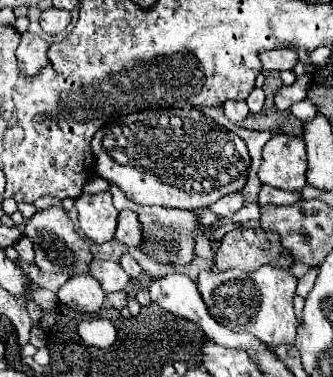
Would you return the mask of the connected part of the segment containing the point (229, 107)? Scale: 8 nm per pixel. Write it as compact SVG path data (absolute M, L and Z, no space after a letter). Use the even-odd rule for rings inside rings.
M226 101L222 103L222 111L232 123L238 123L248 115L248 107L244 101Z

